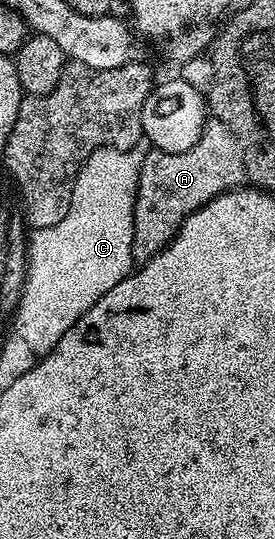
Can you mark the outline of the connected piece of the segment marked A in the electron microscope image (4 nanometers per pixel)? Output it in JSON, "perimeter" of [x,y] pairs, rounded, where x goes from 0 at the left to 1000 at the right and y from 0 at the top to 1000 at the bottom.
{"perimeter":[[[749,223],[731,256],[687,280],[611,286],[545,275],[520,295],[498,341],[498,367],[484,391],[476,473],[487,486],[524,488],[629,449],[658,417],[709,391],[724,391],[800,358],[836,358],[895,341],[891,297],[855,250],[807,224]]]}

